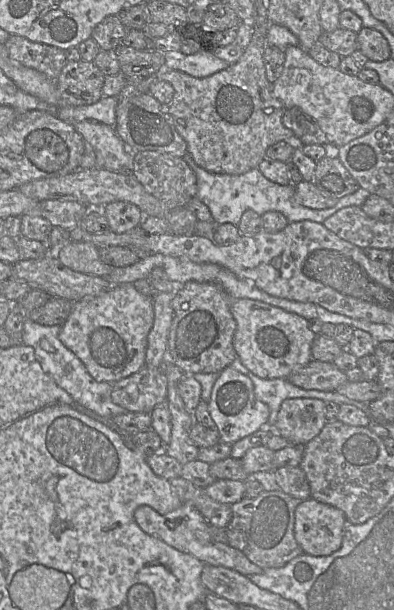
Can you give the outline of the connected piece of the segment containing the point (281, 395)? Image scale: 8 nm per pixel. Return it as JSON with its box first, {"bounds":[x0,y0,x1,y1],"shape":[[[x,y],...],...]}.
{"bounds":[230,357,369,430],"shape":[[[237,357],[230,367],[247,376],[253,383],[255,397],[269,408],[270,425],[274,430],[274,424],[282,402],[291,398],[316,398],[324,402],[335,402],[338,405],[351,404],[369,416],[369,403],[349,399],[336,391],[307,390],[297,387],[287,379],[263,379],[248,370]]]}

